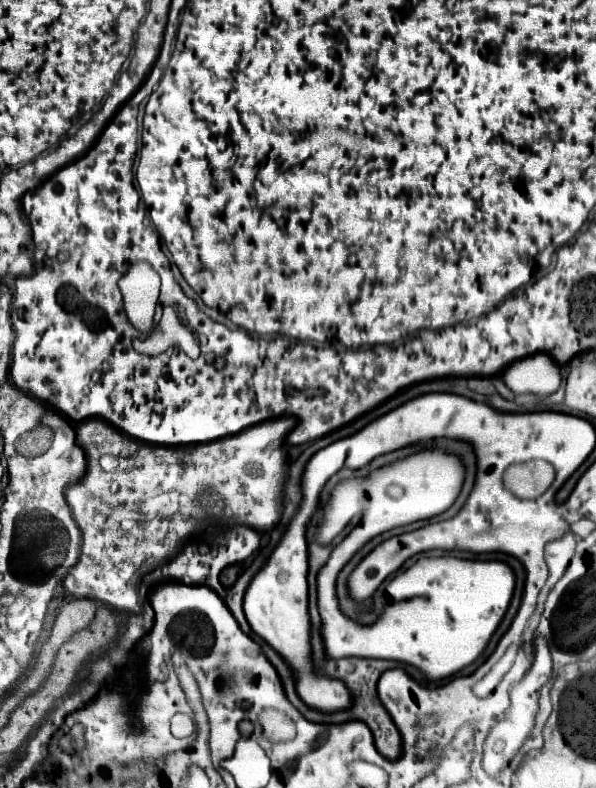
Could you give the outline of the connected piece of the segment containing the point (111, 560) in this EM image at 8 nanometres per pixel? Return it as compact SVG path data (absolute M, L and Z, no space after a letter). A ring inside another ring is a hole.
M280 417L280 419L270 419L258 425L252 425L250 429L244 429L242 433L236 433L226 437L226 439L218 439L218 441L210 441L206 445L190 445L190 447L160 447L160 445L150 445L132 437L126 437L122 431L118 431L116 427L112 427L110 423L102 421L102 419L86 419L80 429L78 429L78 445L84 449L86 453L86 473L82 475L82 479L78 479L76 483L72 483L66 489L66 501L72 509L72 517L78 523L80 531L82 531L82 555L78 559L78 563L68 571L66 579L64 579L64 587L70 595L74 597L90 597L90 599L98 599L104 601L108 605L116 605L116 609L122 611L134 611L138 613L138 599L136 599L136 591L128 591L128 583L132 579L132 575L140 569L140 565L148 559L148 557L156 557L156 561L170 561L172 557L178 555L178 551L182 549L182 545L186 541L192 539L192 527L202 527L206 521L212 519L224 519L228 523L242 523L248 525L252 529L270 529L278 523L280 513L282 513L282 487L284 487L284 479L286 479L286 457L284 457L284 439L286 435L294 429L294 417ZM210 493L210 495L220 495L222 499L216 505L202 505L202 495Z

